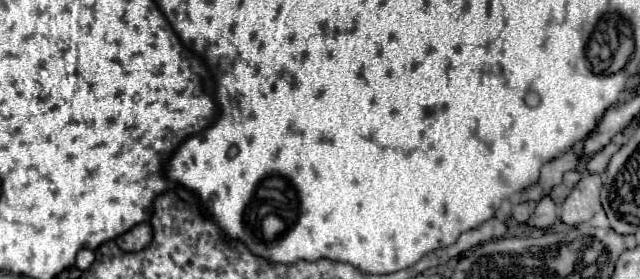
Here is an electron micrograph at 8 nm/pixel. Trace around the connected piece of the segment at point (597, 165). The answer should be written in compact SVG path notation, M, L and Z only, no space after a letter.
M611 141L605 149L601 149L599 153L595 153L589 163L587 163L587 171L589 173L603 173L609 165L609 159L619 151L619 143L617 141Z

